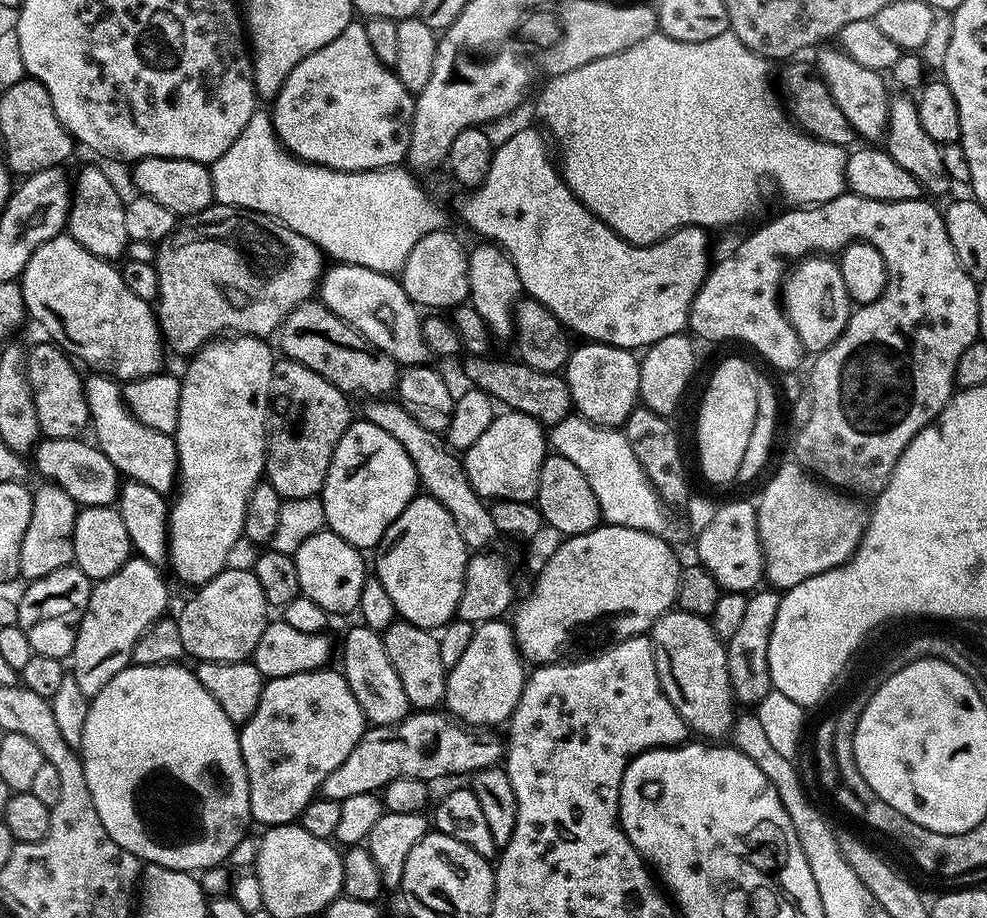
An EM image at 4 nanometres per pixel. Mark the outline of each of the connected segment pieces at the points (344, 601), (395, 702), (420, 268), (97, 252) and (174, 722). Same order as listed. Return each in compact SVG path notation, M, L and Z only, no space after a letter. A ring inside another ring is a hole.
M330 530L306 538L306 542L302 542L294 554L302 595L318 602L318 606L333 617L344 616L347 612L355 613L360 607L362 586L366 579L364 560L360 556L363 556L361 549Z
M356 622L356 625L345 634L344 649L341 652L339 649L338 656L344 659L342 674L354 698L358 698L358 706L369 725L397 724L410 715L406 690L402 690L402 682L398 679L389 656L386 655L386 646L381 633L368 628L363 622Z
M448 231L431 232L418 238L418 246L410 250L410 258L406 258L398 276L412 303L424 310L452 310L469 299L467 280L469 253L460 245L459 238Z
M84 168L74 176L74 187L70 195L72 205L68 207L67 235L90 250L90 254L109 262L119 261L127 253L130 241L126 234L126 200L120 197L111 178L100 168Z
M180 662L154 666L132 664L123 668L118 674L114 674L114 678L110 678L110 682L106 682L106 686L102 686L102 690L91 697L78 751L86 770L86 786L90 786L90 794L94 798L94 810L98 810L98 818L102 818L102 826L106 826L110 838L114 838L118 846L130 850L130 854L134 854L142 862L157 864L175 872L200 874L209 868L223 865L229 859L231 851L249 831L248 824L253 823L253 818L250 810L248 775L246 766L242 762L237 725L232 724L230 718L222 714L222 706L218 706L218 702L214 702L214 698L206 694L202 682L198 682L195 671L191 667L183 668L184 666Z

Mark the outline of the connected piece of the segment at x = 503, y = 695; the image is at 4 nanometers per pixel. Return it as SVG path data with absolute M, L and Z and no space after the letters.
M507 619L487 620L475 625L473 638L467 643L462 658L448 671L444 706L449 715L468 726L507 725L512 712L518 706L518 698L522 698L526 679L526 661L520 648L516 645L516 636L512 632L511 623Z

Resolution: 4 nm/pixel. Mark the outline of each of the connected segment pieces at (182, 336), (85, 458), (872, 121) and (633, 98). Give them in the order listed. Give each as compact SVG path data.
M213 202L206 210L195 212L194 215L183 217L179 221L176 231L171 236L166 237L159 245L155 265L158 270L160 298L155 305L154 311L156 319L160 321L160 330L164 338L164 343L169 353L177 352L178 355L184 356L183 358L188 358L199 352L205 344L217 339L223 333L220 332L223 328L229 328L227 330L229 333L239 334L241 336L271 337L271 332L273 335L279 329L280 325L283 324L284 319L299 304L304 303L305 300L313 299L314 293L317 291L320 283L320 278L326 271L326 257L317 244L310 242L310 238L302 238L302 234L290 230L280 220L274 220L270 216L263 216L261 212L251 212L245 208L235 208L234 206L226 206L225 204Z
M84 438L71 440L41 439L34 449L36 468L44 475L43 479L50 484L57 484L66 494L70 494L77 506L93 508L94 506L112 506L117 503L120 494L122 477L117 472L114 462L102 454L95 443L84 441Z
M824 46L816 54L815 71L830 90L834 102L838 102L838 110L842 110L842 114L846 114L857 137L864 142L883 141L888 131L888 106L890 103L889 85L886 83L885 77L874 70L866 70L866 66L858 66L858 62L854 62L845 52L840 51L839 47Z
M658 30L650 38L642 38L642 42L618 54L586 62L586 66L578 66L566 74L551 77L547 81L549 84L541 90L540 97L536 100L536 112L540 115L541 122L548 127L547 135L553 141L556 139L560 143L558 167L564 181L568 183L568 189L623 240L628 240L634 246L647 246L657 244L677 230L688 230L693 226L713 230L712 228L724 228L727 224L736 224L739 220L746 219L760 200L760 179L764 175L768 175L780 187L781 194L792 206L821 204L844 195L846 191L844 167L848 161L848 152L841 145L808 135L793 123L777 89L776 92L772 89L768 68L770 68L769 61L751 52L731 30L718 34L718 38L710 38L706 42L678 42Z

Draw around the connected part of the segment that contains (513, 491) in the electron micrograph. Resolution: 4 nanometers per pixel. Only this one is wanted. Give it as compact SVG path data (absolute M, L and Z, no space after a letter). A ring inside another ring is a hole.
M501 411L486 426L482 438L463 453L463 468L470 486L485 501L526 500L535 501L538 478L546 455L546 428L530 414Z

